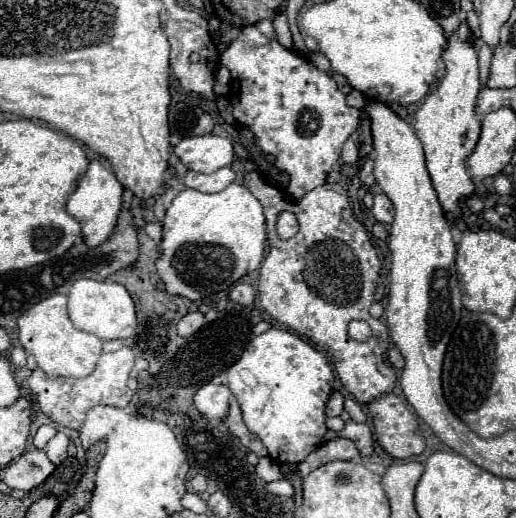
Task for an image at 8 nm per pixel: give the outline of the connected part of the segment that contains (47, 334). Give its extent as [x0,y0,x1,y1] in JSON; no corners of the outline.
[17,294,101,378]

